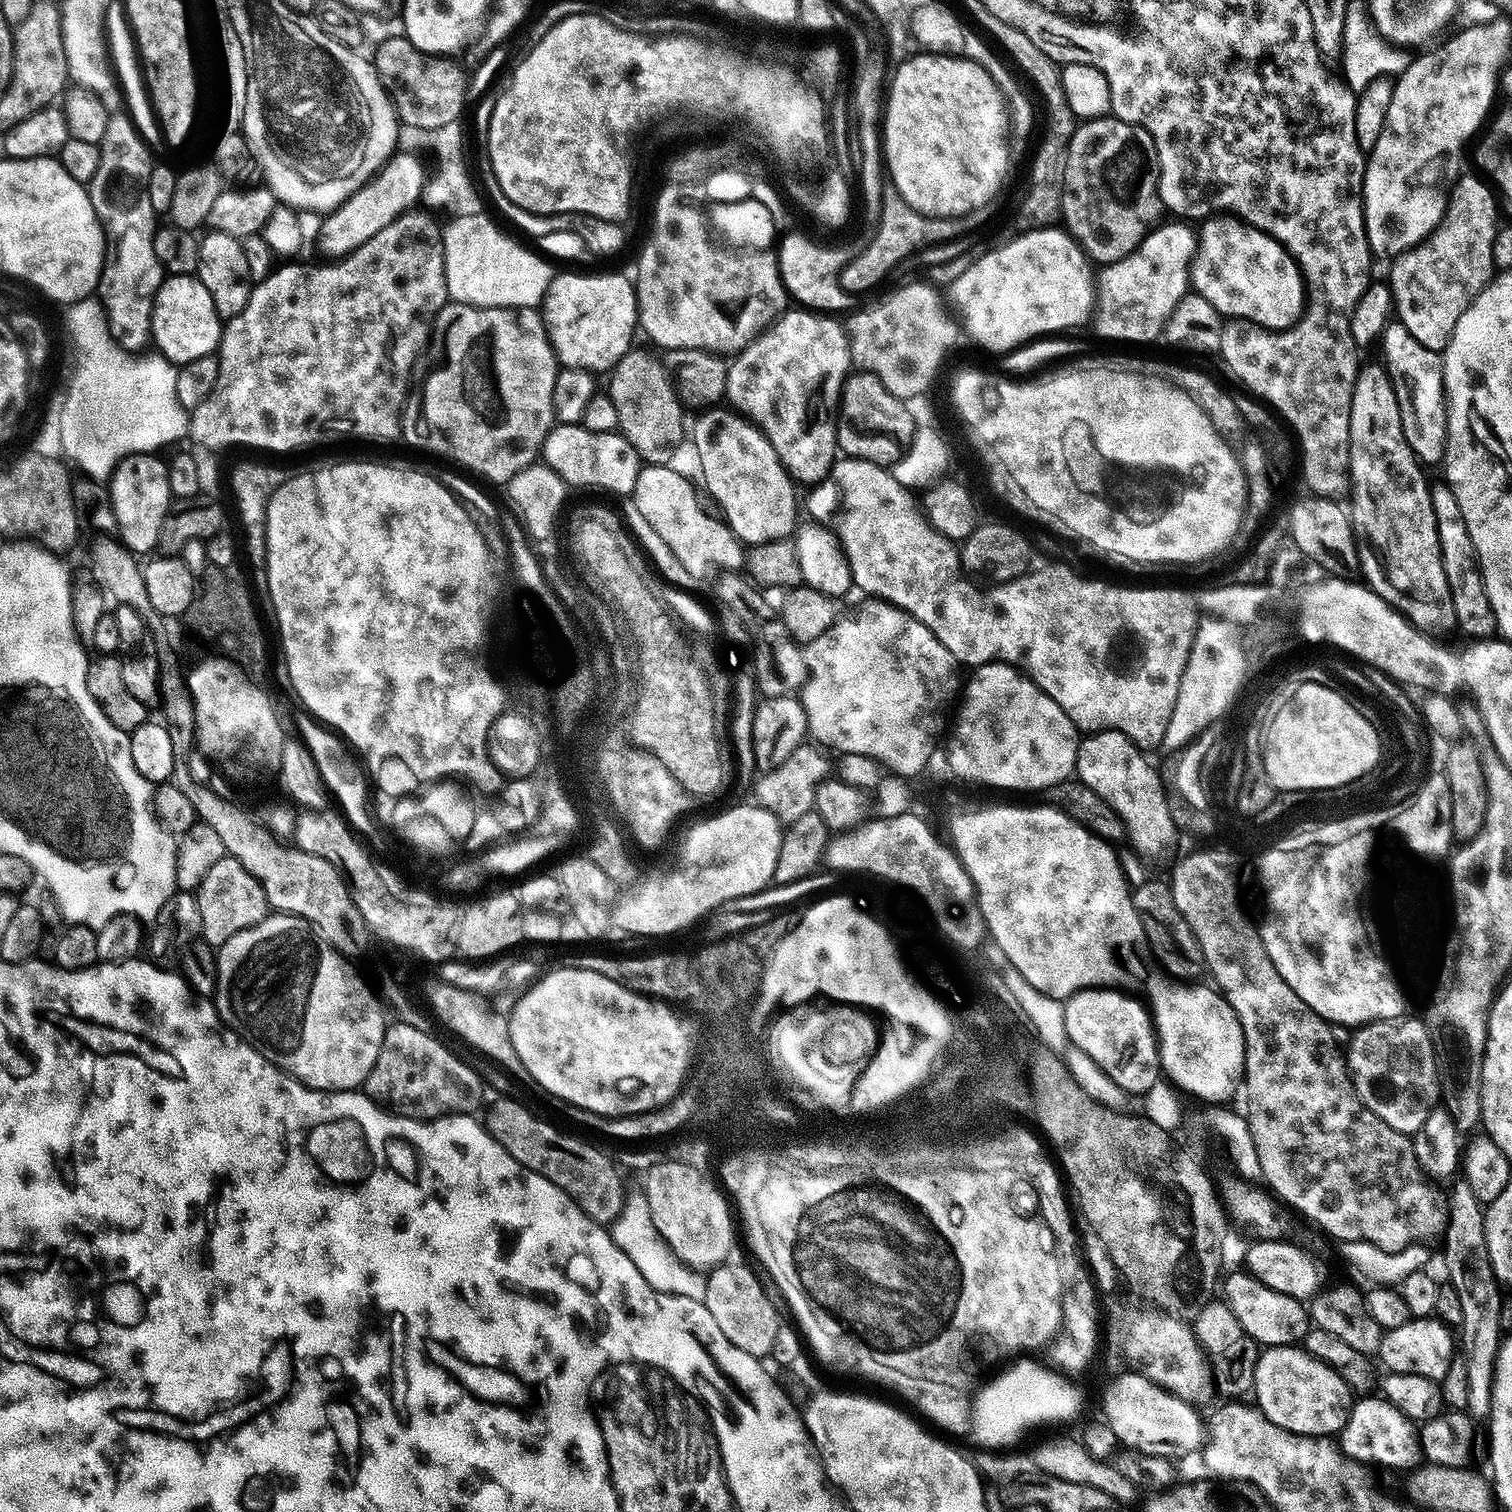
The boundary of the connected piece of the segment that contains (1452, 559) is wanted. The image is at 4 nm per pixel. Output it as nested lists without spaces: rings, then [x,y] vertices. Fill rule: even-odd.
[[[1433,483],[1432,505],[1434,518],[1438,522],[1438,542],[1442,550],[1442,566],[1446,570],[1446,582],[1450,582],[1450,594],[1454,598],[1454,614],[1456,628],[1464,631],[1468,638],[1488,638],[1497,631],[1494,610],[1490,606],[1490,598],[1486,598],[1484,579],[1480,573],[1480,559],[1474,550],[1474,538],[1470,538],[1470,530],[1466,526],[1466,518],[1462,518],[1462,510],[1458,510],[1458,502],[1454,498],[1447,483]]]

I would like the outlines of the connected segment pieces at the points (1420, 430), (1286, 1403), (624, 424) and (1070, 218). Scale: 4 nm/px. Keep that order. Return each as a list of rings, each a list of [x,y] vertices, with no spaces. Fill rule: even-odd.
[[[1389,322],[1384,327],[1382,363],[1388,371],[1394,394],[1398,398],[1398,410],[1402,414],[1402,430],[1410,450],[1416,459],[1443,461],[1448,442],[1448,405],[1444,395],[1444,361],[1435,347],[1418,342],[1404,324]]]
[[[1290,1344],[1268,1346],[1261,1351],[1256,1360],[1256,1369],[1252,1379],[1255,1407],[1266,1414],[1275,1425],[1282,1426],[1303,1436],[1326,1436],[1329,1438],[1340,1434],[1347,1426],[1354,1403],[1354,1393],[1348,1384],[1329,1364],[1311,1356],[1303,1347]]]
[[[629,350],[611,369],[606,395],[618,410],[618,432],[637,451],[645,465],[671,465],[676,447],[686,440],[685,409],[676,394],[673,377],[659,359],[648,352]]]
[[[1111,114],[1105,116],[1097,116],[1095,119],[1085,119],[1083,123],[1075,129],[1072,140],[1067,143],[1068,153],[1066,154],[1066,170],[1065,170],[1065,186],[1064,192],[1061,194],[1062,224],[1068,235],[1073,236],[1076,243],[1084,249],[1085,253],[1093,261],[1100,260],[1101,265],[1112,264],[1116,260],[1126,258],[1132,252],[1140,247],[1141,242],[1148,237],[1149,232],[1161,223],[1160,215],[1166,212],[1164,204],[1160,200],[1160,163],[1156,157],[1156,147],[1154,146],[1154,138],[1147,132],[1143,124],[1131,124],[1130,122],[1122,122]]]

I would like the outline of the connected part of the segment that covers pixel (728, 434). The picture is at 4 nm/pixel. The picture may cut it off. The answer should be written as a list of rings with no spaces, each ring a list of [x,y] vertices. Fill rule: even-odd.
[[[716,406],[697,415],[700,417],[697,418],[696,425],[693,428],[691,425],[690,428],[690,440],[696,443],[696,456],[700,459],[700,472],[704,475],[704,484],[708,487],[709,494],[716,499],[716,504],[720,507],[719,515],[741,545],[751,546],[775,540],[787,540],[798,527],[797,485],[782,466],[774,446],[770,446],[763,432],[735,411],[722,407],[724,406]]]

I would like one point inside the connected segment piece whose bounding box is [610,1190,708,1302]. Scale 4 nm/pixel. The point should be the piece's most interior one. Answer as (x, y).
(634, 1233)

